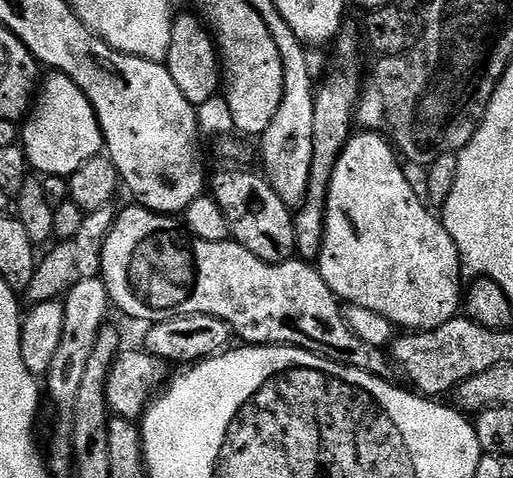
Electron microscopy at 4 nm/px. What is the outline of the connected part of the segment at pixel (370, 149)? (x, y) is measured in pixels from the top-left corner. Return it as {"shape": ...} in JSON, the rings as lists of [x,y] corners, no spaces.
{"shape":[[[361,130],[353,134],[338,157],[328,186],[326,225],[318,270],[329,289],[345,304],[374,309],[374,313],[382,313],[382,317],[396,324],[397,328],[409,332],[438,329],[438,325],[446,325],[446,321],[457,318],[462,307],[460,251],[450,233],[446,233],[443,222],[428,212],[429,204],[419,190],[416,192],[412,188],[411,181],[400,168],[401,156],[382,135],[375,130]]]}

